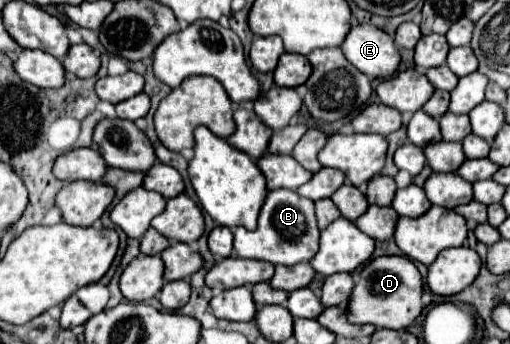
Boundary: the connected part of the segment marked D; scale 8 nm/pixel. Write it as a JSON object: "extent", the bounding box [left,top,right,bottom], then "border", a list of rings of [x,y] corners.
{"extent":[349,256,423,328],"border":[[[381,256],[367,262],[355,274],[355,288],[349,300],[349,320],[353,324],[373,324],[377,328],[409,328],[423,312],[423,278],[407,256]]]}

